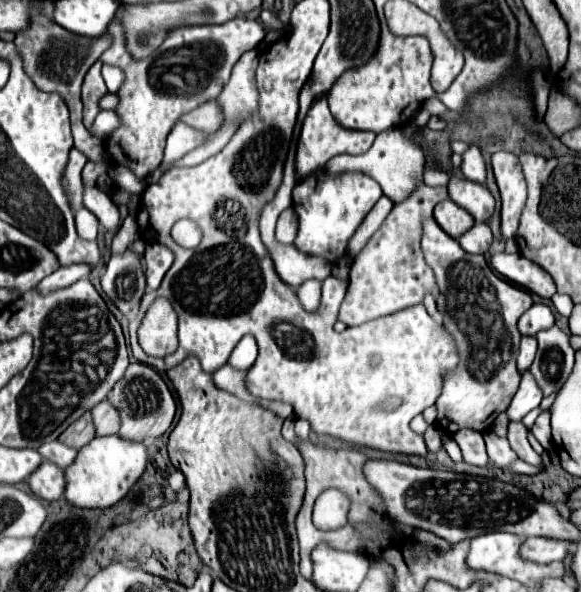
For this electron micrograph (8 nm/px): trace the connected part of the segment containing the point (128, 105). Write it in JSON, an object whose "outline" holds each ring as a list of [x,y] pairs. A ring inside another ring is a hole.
{"outline":[[[243,17],[231,19],[223,25],[179,27],[177,31],[173,29],[169,33],[155,55],[143,61],[135,61],[125,49],[119,21],[111,21],[109,33],[112,44],[101,55],[101,61],[123,69],[125,83],[117,91],[119,103],[115,107],[115,113],[119,117],[119,127],[107,139],[105,149],[111,155],[115,167],[131,169],[137,179],[147,179],[147,175],[151,175],[153,169],[163,161],[165,139],[173,123],[177,123],[181,115],[189,113],[201,103],[217,99],[217,93],[221,93],[225,85],[223,73],[231,73],[237,59],[245,51],[255,49],[265,37],[261,23],[253,23]]]}

